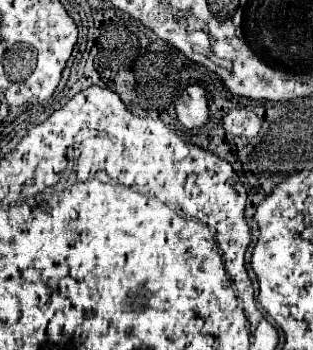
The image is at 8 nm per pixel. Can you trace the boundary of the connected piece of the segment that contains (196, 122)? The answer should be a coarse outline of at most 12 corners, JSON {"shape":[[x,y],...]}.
{"shape":[[188,85],[176,101],[184,129],[208,121],[202,85]]}

